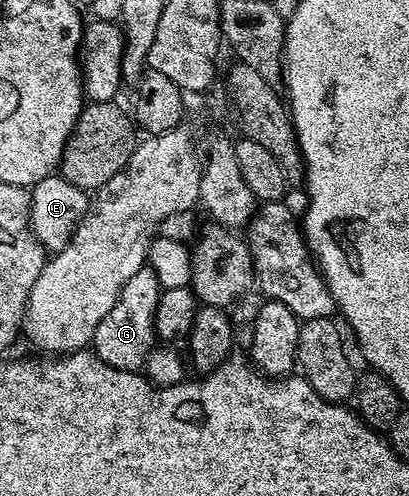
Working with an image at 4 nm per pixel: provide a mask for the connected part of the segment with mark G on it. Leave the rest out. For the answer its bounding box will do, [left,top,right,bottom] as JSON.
[92,268,162,372]

